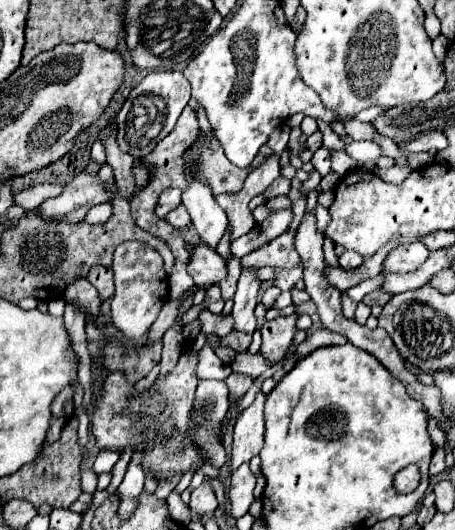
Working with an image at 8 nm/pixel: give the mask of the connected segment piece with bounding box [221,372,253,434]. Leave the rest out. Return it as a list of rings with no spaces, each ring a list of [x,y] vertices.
[[[231,372],[227,378],[225,378],[225,384],[229,388],[229,412],[225,416],[225,420],[221,422],[221,434],[227,430],[227,426],[237,418],[237,408],[239,408],[239,402],[243,400],[245,392],[249,390],[253,378],[251,376],[245,376],[245,374],[237,374],[237,372]]]

